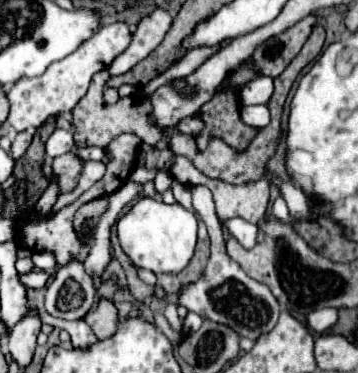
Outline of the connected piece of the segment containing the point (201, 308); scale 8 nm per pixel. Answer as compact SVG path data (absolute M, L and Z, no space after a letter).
M193 186L191 194L193 194L193 208L205 222L209 236L211 236L211 258L205 268L205 276L201 280L197 280L195 284L183 288L183 292L179 296L179 304L189 308L191 312L199 314L201 318L209 318L217 324L225 324L225 326L233 328L241 338L249 338L255 342L261 334L267 334L275 328L277 318L281 314L281 306L265 284L249 278L241 270L241 266L237 266L237 262L233 262L225 254L225 238L221 234L221 222L215 214L211 190L207 186Z

